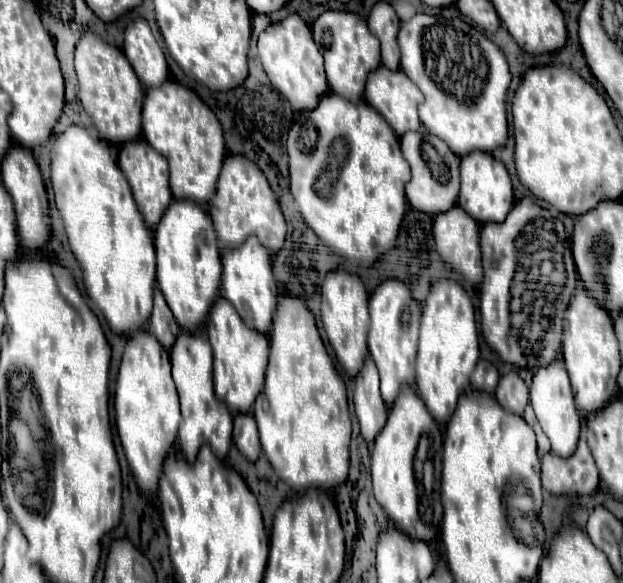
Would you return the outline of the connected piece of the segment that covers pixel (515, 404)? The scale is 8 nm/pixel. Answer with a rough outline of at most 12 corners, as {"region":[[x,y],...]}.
{"region":[[503,375],[495,399],[505,411],[523,415],[529,401],[525,381]]}

